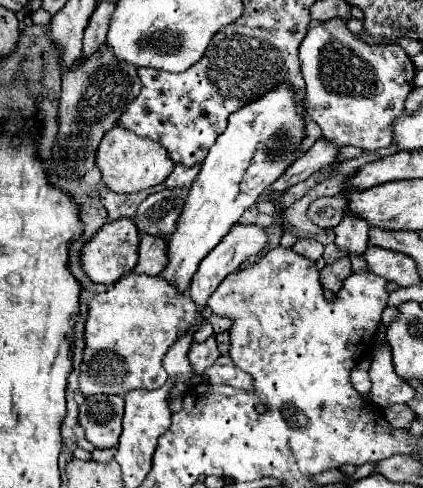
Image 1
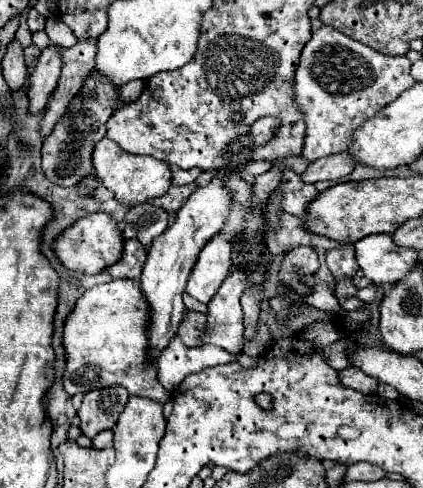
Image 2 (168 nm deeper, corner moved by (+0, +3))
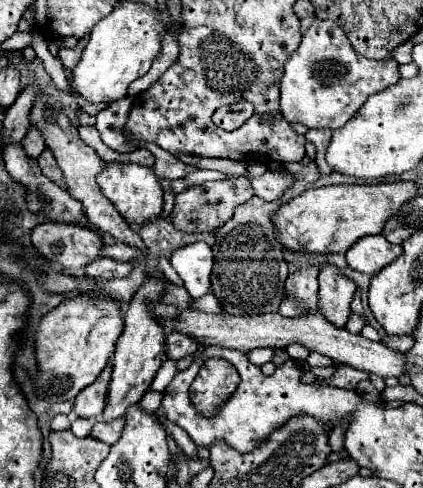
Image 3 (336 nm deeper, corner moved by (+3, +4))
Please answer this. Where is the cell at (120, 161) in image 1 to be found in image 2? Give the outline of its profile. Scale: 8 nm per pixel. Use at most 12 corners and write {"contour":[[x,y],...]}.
{"contour":[[110,138],[96,144],[96,176],[134,206],[172,184],[168,164],[132,156]]}

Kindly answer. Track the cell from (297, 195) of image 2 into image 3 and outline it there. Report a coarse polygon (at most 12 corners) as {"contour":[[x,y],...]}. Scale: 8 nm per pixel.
{"contour":[[291,173],[251,177],[257,197],[275,201],[293,183]]}

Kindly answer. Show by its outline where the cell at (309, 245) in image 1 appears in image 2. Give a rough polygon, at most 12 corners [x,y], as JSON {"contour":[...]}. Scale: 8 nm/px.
{"contour":[[296,246],[282,262],[281,284],[302,297],[308,289],[302,274],[318,270],[318,254],[312,246]]}

